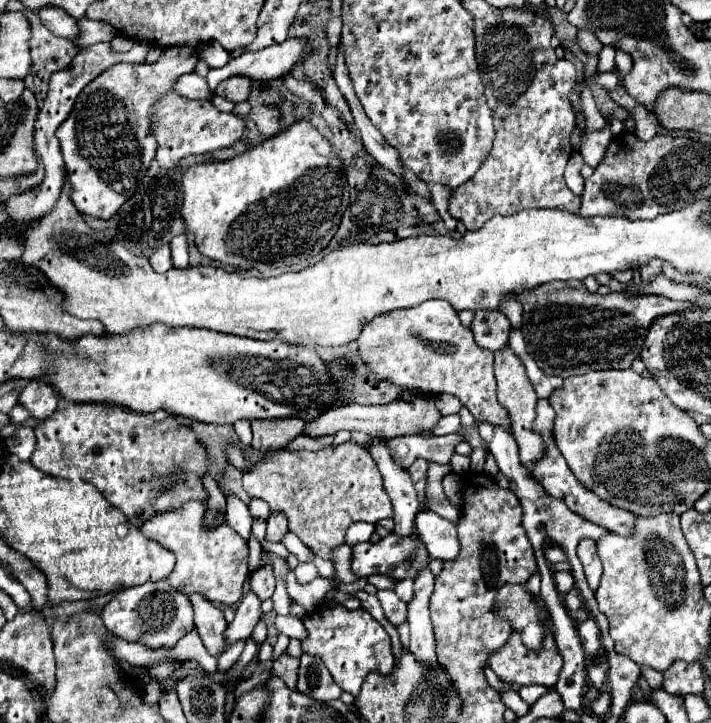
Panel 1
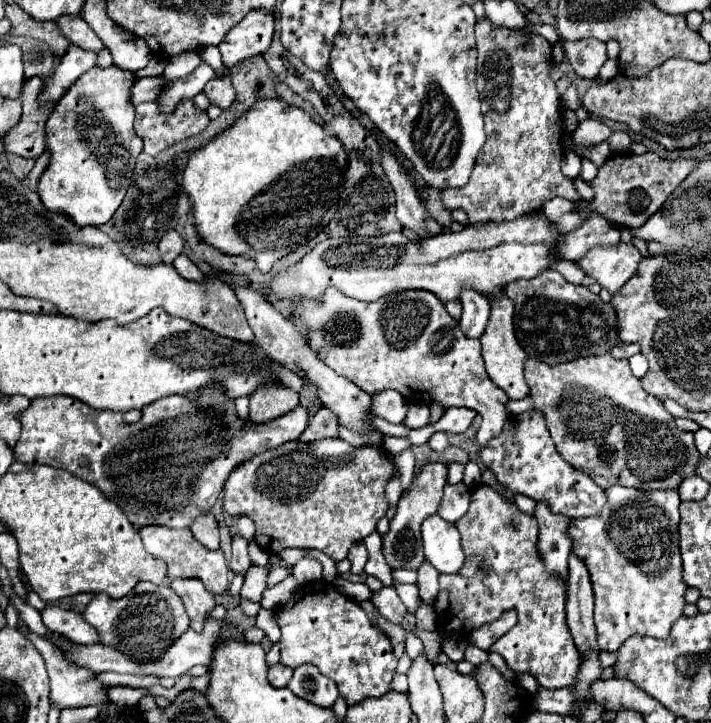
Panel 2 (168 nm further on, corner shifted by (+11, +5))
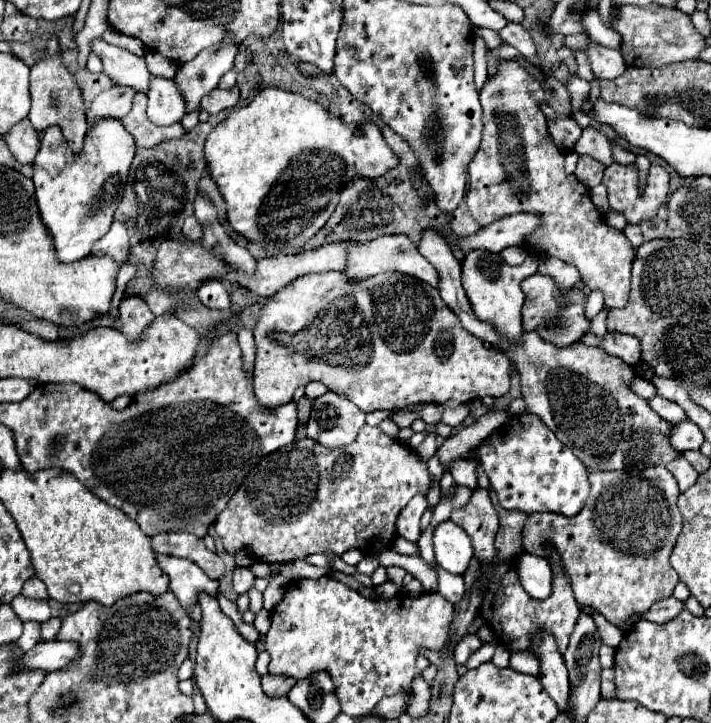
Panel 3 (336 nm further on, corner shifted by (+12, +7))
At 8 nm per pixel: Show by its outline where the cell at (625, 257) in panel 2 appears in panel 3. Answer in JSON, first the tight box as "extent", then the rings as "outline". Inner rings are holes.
{"extent":[466,61,634,309],"outline":[[[500,61],[500,73],[490,77],[480,93],[482,103],[482,143],[472,157],[472,165],[468,167],[470,185],[466,193],[466,205],[472,217],[480,223],[480,227],[514,213],[536,213],[542,217],[540,229],[536,233],[528,233],[526,245],[536,247],[540,255],[556,257],[564,263],[570,263],[578,269],[582,281],[590,291],[604,293],[604,309],[620,309],[628,303],[630,293],[630,269],[634,261],[634,249],[622,231],[608,227],[602,221],[598,209],[590,199],[590,193],[576,177],[564,173],[564,155],[552,143],[546,131],[546,117],[540,111],[540,103],[544,101],[542,85],[528,75],[516,61]]]}

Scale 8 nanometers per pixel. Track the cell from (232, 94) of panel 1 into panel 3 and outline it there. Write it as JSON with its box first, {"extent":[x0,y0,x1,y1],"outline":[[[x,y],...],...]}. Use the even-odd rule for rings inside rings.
{"extent":[202,87,240,115],"outline":[[[234,87],[234,89],[212,89],[212,93],[204,95],[202,99],[202,111],[210,113],[210,115],[216,115],[224,109],[232,109],[240,99],[240,89]]]}

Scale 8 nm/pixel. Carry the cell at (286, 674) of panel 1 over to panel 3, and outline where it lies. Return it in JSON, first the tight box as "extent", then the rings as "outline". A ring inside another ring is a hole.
{"extent":[262,673,296,697],"outline":[[[270,673],[262,677],[262,689],[264,689],[264,693],[268,693],[268,697],[284,697],[294,685],[296,685],[296,681],[292,677],[270,675]]]}

